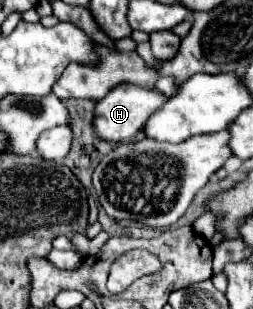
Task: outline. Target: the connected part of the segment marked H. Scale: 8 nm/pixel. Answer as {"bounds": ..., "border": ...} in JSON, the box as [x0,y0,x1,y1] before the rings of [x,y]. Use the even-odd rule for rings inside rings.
{"bounds":[94,82,168,142],"border":[[[124,82],[120,86],[116,86],[104,100],[100,100],[96,104],[96,110],[94,110],[94,128],[96,128],[96,132],[98,132],[98,136],[102,140],[110,140],[110,142],[132,140],[144,128],[146,118],[150,118],[166,100],[168,100],[168,96],[164,96],[156,88]]]}

